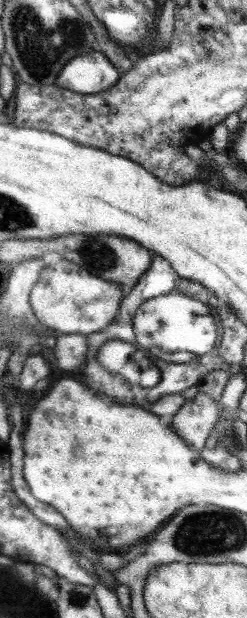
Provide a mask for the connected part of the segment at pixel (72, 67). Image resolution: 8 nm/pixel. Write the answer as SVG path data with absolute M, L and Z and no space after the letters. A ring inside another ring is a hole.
M94 47L87 54L68 60L55 84L77 94L95 94L117 82L121 75L108 58Z

